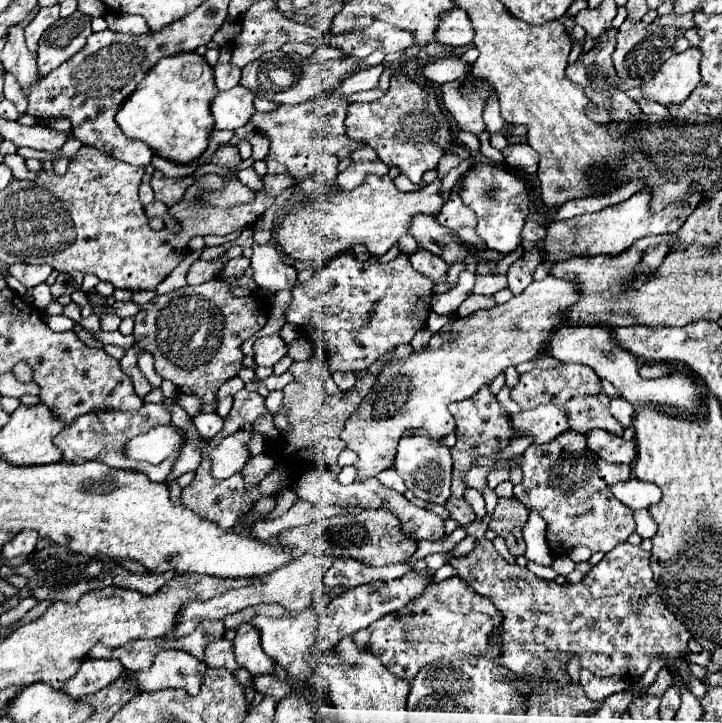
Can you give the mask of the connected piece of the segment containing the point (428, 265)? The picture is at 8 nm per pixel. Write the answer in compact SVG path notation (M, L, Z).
M418 249L414 255L410 255L410 263L422 275L430 275L430 277L434 277L438 281L444 281L446 279L448 265L442 261L442 257L432 255L426 249Z

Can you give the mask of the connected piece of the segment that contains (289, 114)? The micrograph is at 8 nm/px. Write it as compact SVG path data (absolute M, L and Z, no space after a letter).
M326 95L326 97L318 97L298 105L278 105L270 113L256 111L250 123L260 135L270 139L268 157L286 165L288 173L294 179L304 179L316 171L318 155L326 153L326 155L336 155L338 159L344 159L352 151L364 147L364 143L352 141L346 137L346 127L344 127L346 107L348 107L346 97Z

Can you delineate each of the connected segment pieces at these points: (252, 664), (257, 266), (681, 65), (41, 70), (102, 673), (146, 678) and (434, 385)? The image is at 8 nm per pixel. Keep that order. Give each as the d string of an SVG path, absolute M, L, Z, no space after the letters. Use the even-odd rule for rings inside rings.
M242 623L236 629L234 639L234 655L240 667L250 671L250 675L262 675L274 671L274 661L262 651L260 635L250 623Z
M252 245L252 269L254 269L254 281L262 289L280 291L280 289L292 289L296 285L296 269L284 261L284 255L268 245Z
M698 47L672 55L670 61L666 61L660 71L642 85L642 91L648 99L654 99L662 105L682 103L700 83L700 59L702 51Z
M76 11L66 19L50 25L38 43L38 75L44 77L86 45L86 35L92 33L90 17Z
M84 659L78 673L62 685L62 691L74 699L80 699L110 685L122 673L124 669L116 659Z
M162 649L150 665L150 669L140 669L138 673L128 673L128 681L138 685L140 691L158 689L186 689L190 695L200 691L202 675L206 665L186 651Z
M556 277L534 281L508 303L476 311L444 325L430 337L424 349L410 353L400 359L400 363L386 365L340 433L346 447L358 455L358 463L354 465L358 479L376 477L388 469L398 439L410 427L424 427L434 439L452 433L456 421L448 405L470 399L484 385L490 385L506 367L536 359L546 347L550 331L560 323L558 311L568 309L576 299L578 291L574 283Z

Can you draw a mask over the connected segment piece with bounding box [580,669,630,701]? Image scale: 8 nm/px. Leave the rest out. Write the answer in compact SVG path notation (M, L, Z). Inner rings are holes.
M580 669L580 685L586 691L588 699L592 699L592 701L602 701L608 695L630 687L630 683L624 679L598 679L596 675L592 675L586 669Z

